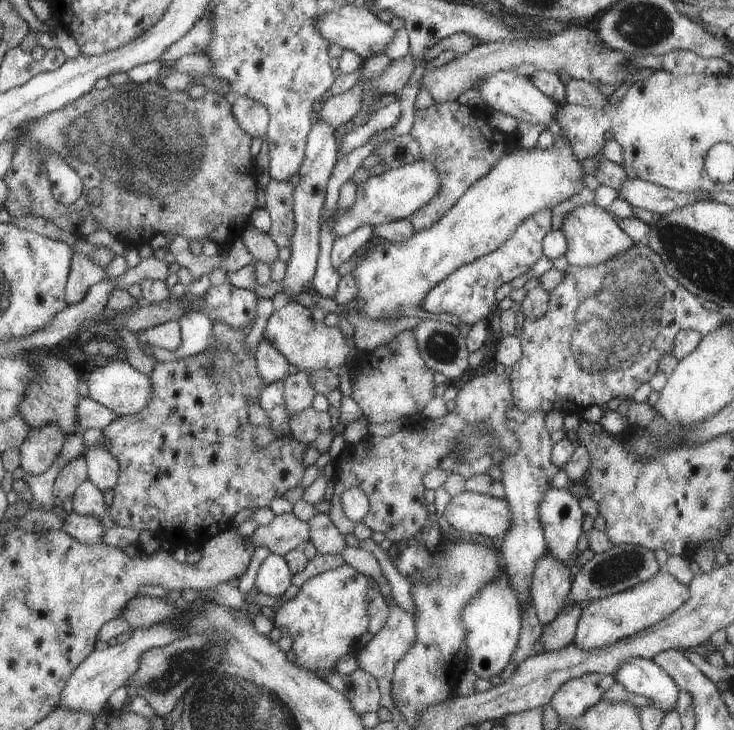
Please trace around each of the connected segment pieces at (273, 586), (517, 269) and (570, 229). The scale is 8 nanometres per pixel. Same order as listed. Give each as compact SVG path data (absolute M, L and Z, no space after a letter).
M271 553L262 562L255 578L255 588L268 596L282 596L291 585L293 574L283 555Z
M542 209L540 212L528 217L499 249L461 266L449 277L443 278L438 285L428 292L422 302L422 308L432 314L451 312L458 316L461 322L460 326L466 330L470 326L484 321L484 318L496 306L496 298L494 298L496 290L502 284L514 280L516 276L522 276L522 274L530 272L530 268L533 268L540 260L540 256L542 256L542 240L546 240L550 230L552 230L550 209Z
M588 203L575 206L564 218L559 226L567 240L566 258L570 265L577 267L593 267L612 257L626 253L632 245L636 245L633 238L625 231L618 220L605 208L597 204Z

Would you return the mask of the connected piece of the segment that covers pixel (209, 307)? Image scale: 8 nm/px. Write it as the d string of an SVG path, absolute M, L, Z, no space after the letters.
M230 284L211 286L205 293L205 308L200 311L212 321L222 321L235 329L254 322L258 296L254 291Z

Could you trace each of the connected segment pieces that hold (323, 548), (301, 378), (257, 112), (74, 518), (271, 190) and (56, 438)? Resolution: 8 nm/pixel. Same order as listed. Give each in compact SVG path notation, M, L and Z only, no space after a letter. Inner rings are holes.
M319 513L308 522L311 541L320 554L340 554L346 547L344 534L332 522L330 515Z
M296 371L283 380L284 400L287 408L287 415L292 416L297 412L307 409L312 404L312 398L317 392L314 390L310 380L309 371Z
M236 96L232 99L232 112L245 131L252 138L262 138L269 127L268 109L256 99L249 96Z
M74 510L65 514L63 531L81 543L102 543L106 532L99 517L81 515Z
M270 179L266 187L265 209L271 216L271 239L279 248L290 246L295 231L293 192L295 186L290 181Z
M56 423L39 429L31 427L18 448L21 452L21 467L27 475L42 474L58 456L66 437Z

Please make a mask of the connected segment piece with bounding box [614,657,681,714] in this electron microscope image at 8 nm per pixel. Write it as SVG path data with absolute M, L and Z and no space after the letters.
M632 657L614 676L628 692L650 698L664 714L675 708L681 688L652 659Z

